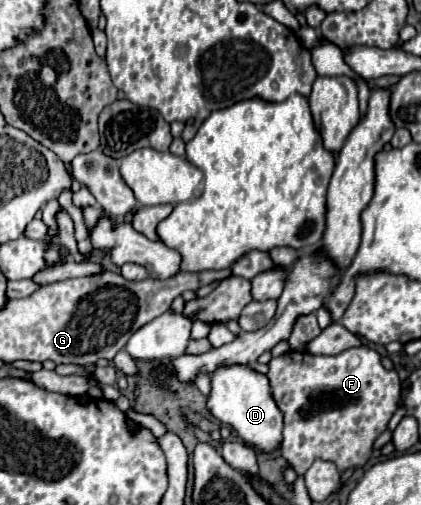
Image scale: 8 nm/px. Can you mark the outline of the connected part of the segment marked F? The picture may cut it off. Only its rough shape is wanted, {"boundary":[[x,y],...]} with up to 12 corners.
{"boundary":[[368,346],[268,362],[280,452],[364,466],[400,398]]}

